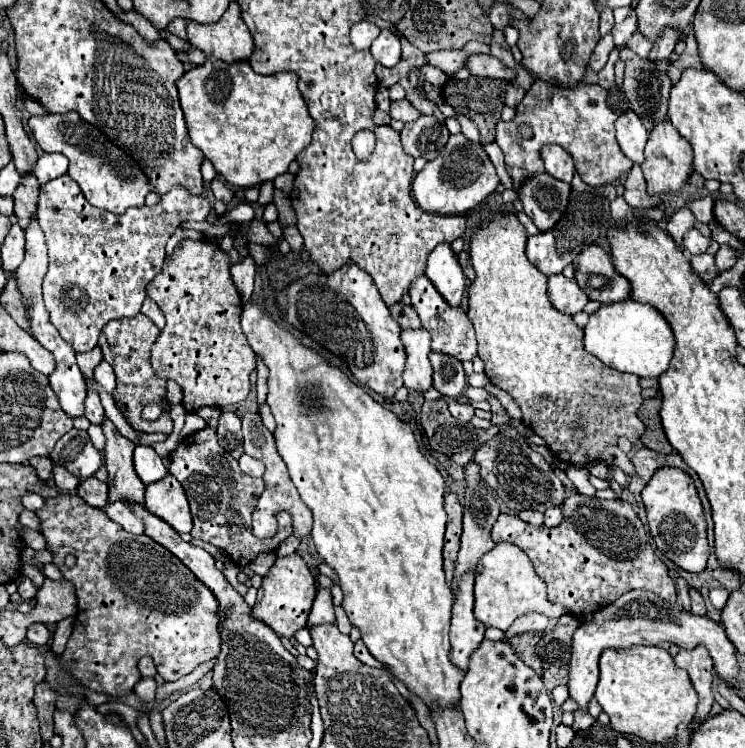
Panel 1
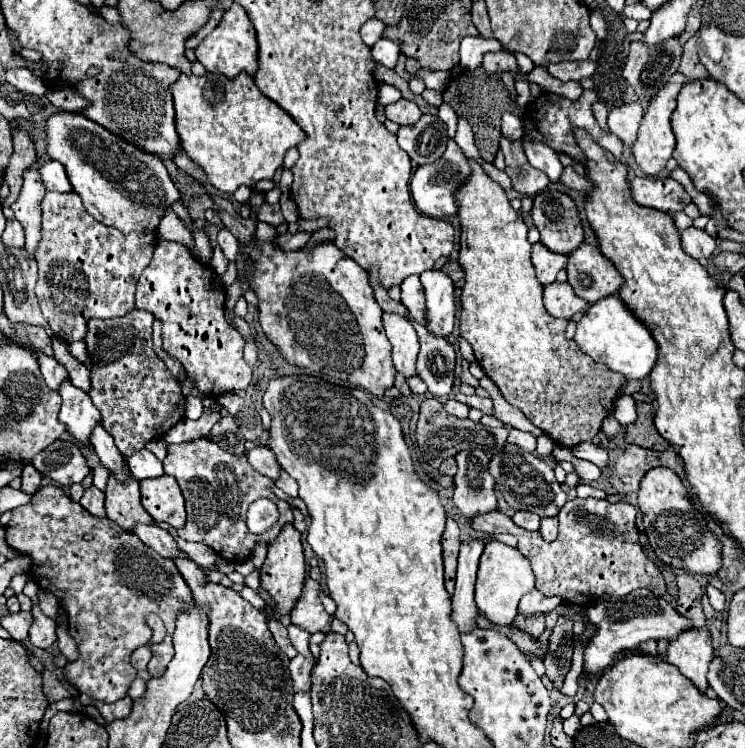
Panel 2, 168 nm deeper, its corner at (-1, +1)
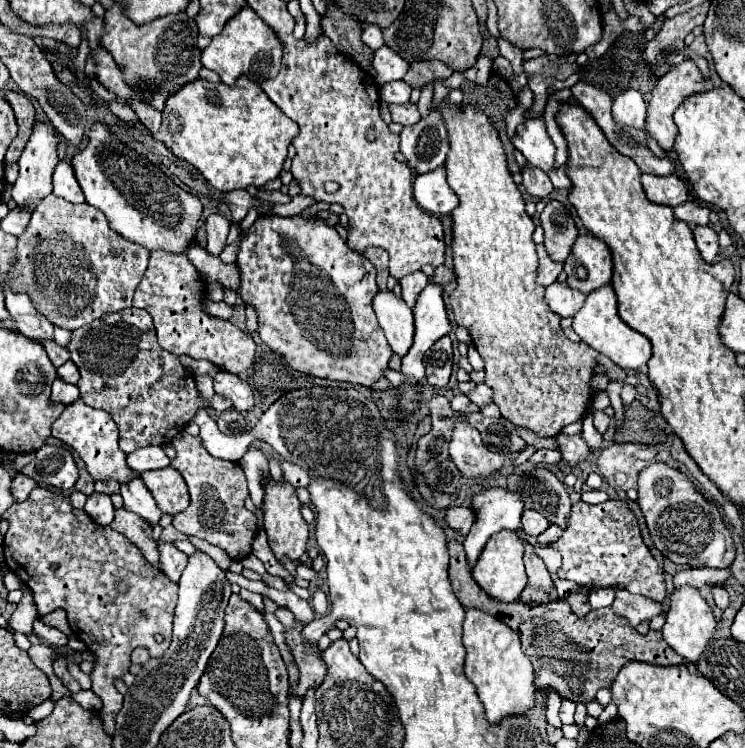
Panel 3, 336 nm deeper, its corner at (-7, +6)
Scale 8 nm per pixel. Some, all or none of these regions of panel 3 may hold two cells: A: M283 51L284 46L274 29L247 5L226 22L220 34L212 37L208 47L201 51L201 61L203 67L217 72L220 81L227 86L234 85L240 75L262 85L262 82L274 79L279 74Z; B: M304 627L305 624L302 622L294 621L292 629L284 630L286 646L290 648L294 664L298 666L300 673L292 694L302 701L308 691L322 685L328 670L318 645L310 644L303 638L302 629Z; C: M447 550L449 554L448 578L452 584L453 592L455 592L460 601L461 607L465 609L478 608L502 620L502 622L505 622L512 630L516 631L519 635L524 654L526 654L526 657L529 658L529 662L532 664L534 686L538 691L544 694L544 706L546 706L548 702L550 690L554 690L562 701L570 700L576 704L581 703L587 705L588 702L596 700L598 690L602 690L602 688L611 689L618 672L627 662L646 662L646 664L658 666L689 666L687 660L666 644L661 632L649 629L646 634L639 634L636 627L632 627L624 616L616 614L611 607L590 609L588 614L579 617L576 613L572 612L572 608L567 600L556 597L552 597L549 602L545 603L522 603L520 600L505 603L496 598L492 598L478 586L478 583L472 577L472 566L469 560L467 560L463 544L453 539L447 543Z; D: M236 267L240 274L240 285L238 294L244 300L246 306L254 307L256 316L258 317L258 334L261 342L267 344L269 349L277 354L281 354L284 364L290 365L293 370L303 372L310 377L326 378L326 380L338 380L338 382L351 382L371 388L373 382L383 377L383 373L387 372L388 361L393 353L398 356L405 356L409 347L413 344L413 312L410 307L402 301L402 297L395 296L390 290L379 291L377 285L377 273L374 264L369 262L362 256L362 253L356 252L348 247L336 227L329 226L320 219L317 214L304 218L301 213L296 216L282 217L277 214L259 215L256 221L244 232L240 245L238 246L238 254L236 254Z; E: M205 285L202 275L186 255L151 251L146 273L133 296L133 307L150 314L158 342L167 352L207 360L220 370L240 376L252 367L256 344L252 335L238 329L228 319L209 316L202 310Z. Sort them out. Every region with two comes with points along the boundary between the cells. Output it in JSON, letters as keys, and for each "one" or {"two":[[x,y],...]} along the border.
{"A":"one","B":"one","C":"one","D":{"two":[[378,291],[371,298],[371,307],[377,324],[393,352]]},"E":"one"}

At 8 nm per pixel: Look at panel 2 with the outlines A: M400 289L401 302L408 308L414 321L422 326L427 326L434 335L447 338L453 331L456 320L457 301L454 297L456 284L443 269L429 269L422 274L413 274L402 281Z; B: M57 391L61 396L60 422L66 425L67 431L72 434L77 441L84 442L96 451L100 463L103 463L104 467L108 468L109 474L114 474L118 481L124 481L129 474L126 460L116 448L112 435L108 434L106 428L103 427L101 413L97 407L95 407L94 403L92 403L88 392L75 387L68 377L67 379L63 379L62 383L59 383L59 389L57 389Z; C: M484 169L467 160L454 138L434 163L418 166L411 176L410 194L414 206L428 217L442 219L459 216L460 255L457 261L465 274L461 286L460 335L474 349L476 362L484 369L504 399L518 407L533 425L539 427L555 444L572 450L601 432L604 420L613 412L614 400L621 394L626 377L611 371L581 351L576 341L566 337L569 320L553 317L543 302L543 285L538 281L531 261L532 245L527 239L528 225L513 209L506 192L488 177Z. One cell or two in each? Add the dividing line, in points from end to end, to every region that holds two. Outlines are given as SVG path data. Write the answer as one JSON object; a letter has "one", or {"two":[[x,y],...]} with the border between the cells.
{"A":{"two":[[419,274],[418,276],[425,295],[427,325]]},"B":{"two":[[101,422],[89,434],[90,445]]},"C":{"two":[[469,160],[471,172],[454,195],[458,205],[457,214]]}}

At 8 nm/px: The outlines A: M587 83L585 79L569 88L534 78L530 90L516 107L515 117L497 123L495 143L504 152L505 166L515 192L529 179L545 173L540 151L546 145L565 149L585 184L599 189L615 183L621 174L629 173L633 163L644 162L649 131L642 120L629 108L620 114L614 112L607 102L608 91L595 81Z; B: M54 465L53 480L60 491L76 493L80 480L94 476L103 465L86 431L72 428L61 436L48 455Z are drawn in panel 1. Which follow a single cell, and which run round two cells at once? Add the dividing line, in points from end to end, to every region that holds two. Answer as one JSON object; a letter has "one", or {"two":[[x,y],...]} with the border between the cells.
{"A":{"two":[[619,114],[613,124],[615,139],[620,149],[634,162]]},"B":{"two":[[54,466],[62,466],[80,479]]}}

